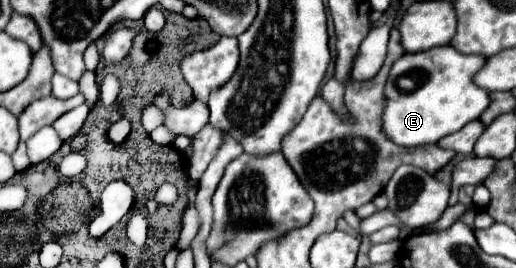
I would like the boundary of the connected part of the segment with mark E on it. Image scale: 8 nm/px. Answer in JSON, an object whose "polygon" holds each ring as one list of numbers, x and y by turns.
{"polygon":[[438,46,398,58,390,68,384,86,384,136,398,146,414,148,436,144,440,138,460,130,464,124,478,120,488,106,488,92,478,88,472,82,472,76,482,68,482,64,484,56,460,54,452,46]]}

